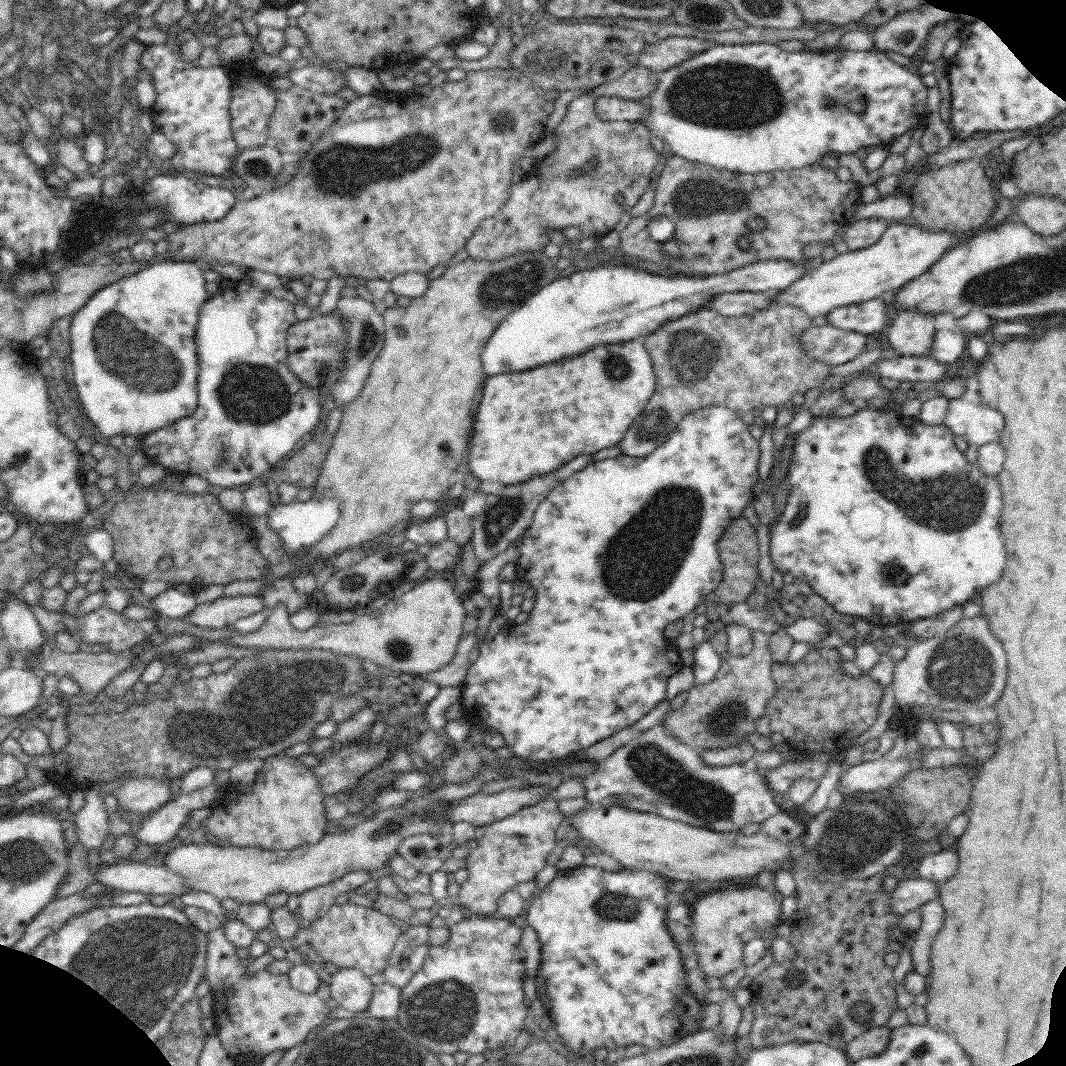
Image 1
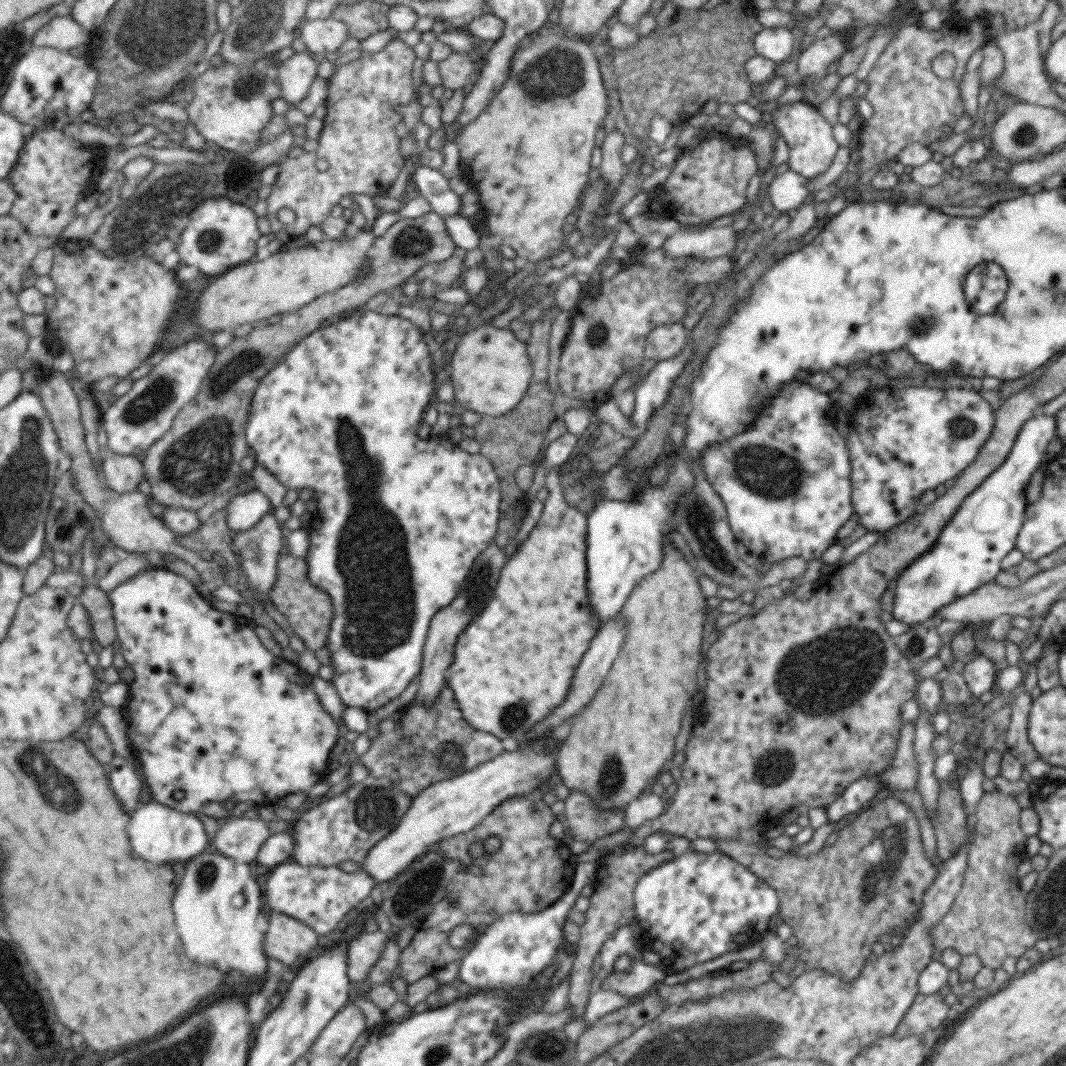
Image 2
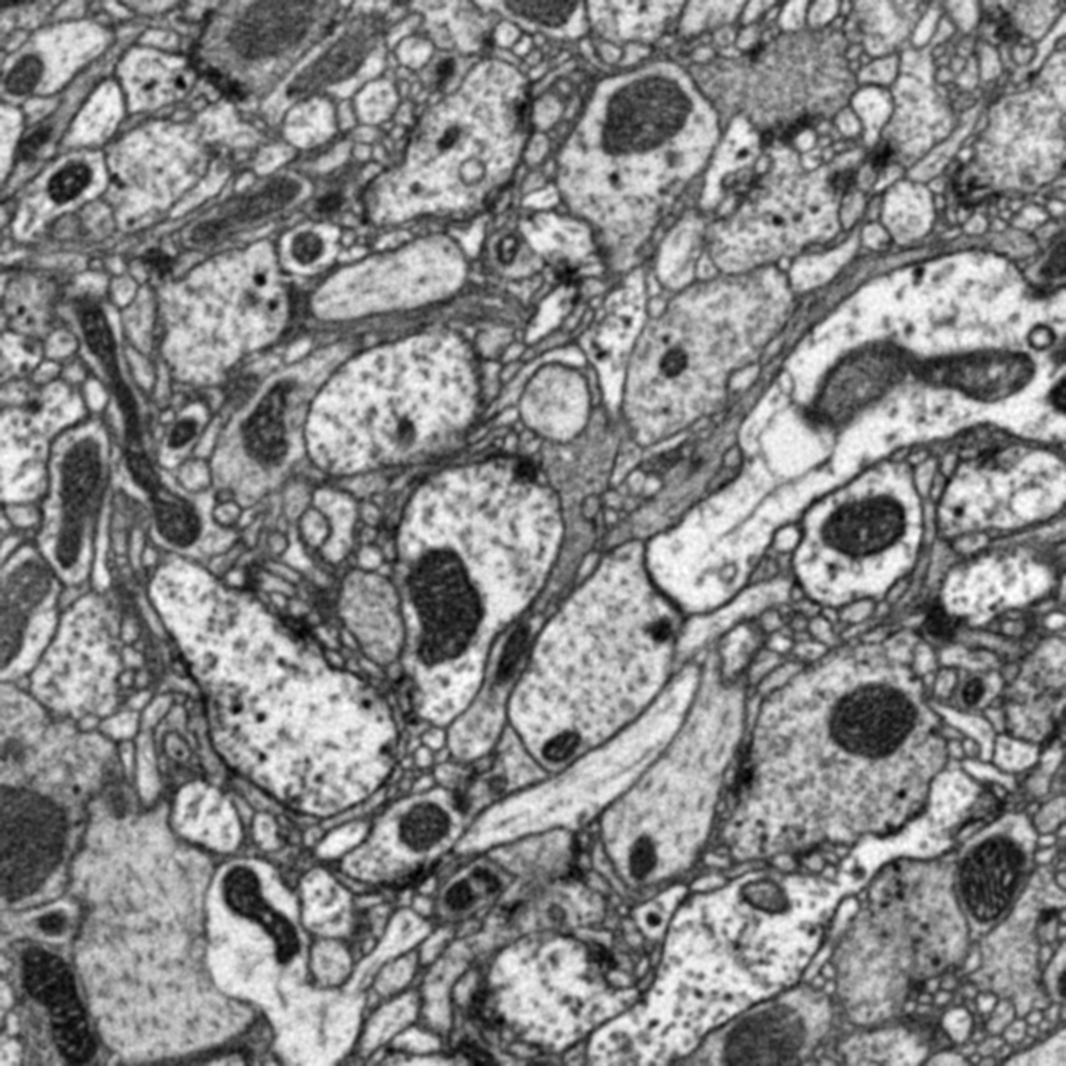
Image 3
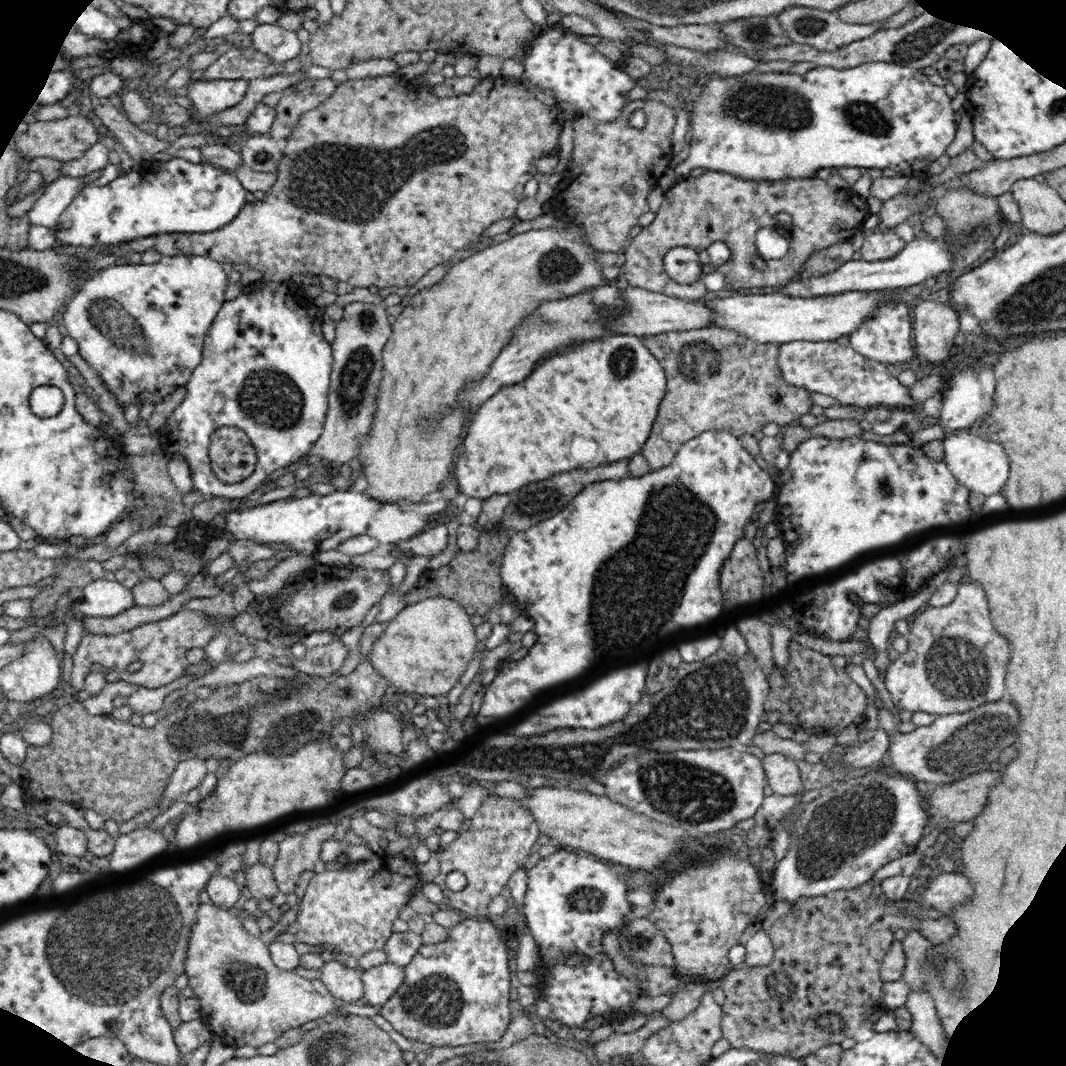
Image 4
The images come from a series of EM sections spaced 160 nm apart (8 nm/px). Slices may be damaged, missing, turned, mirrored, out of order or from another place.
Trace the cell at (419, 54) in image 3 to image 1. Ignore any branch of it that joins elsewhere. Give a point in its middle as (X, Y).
(353, 990)

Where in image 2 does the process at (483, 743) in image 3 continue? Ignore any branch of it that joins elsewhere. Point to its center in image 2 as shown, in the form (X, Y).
(446, 625)

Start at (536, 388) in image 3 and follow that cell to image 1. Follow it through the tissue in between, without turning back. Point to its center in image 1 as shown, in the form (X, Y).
(418, 634)

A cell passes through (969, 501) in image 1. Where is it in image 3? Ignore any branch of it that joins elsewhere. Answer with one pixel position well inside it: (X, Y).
(318, 739)

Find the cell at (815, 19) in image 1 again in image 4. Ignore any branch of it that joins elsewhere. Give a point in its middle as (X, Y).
(879, 8)

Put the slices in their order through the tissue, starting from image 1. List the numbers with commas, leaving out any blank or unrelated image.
1, 4, 2, 3

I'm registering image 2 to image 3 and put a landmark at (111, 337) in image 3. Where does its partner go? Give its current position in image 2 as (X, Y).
(32, 344)

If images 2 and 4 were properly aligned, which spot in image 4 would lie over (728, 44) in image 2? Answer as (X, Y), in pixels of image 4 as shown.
(51, 767)

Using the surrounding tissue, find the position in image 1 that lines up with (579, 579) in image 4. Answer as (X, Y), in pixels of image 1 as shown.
(571, 556)

